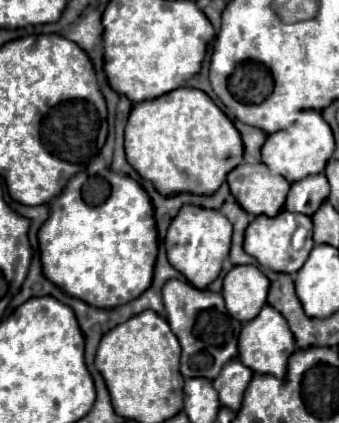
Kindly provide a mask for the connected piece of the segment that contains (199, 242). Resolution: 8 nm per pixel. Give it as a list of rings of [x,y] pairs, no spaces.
[[[183,205],[179,215],[171,221],[167,239],[165,239],[169,263],[177,271],[181,271],[193,287],[205,289],[209,283],[217,279],[217,275],[221,273],[223,261],[229,255],[231,229],[233,227],[229,219],[221,211],[199,207],[199,205]]]

